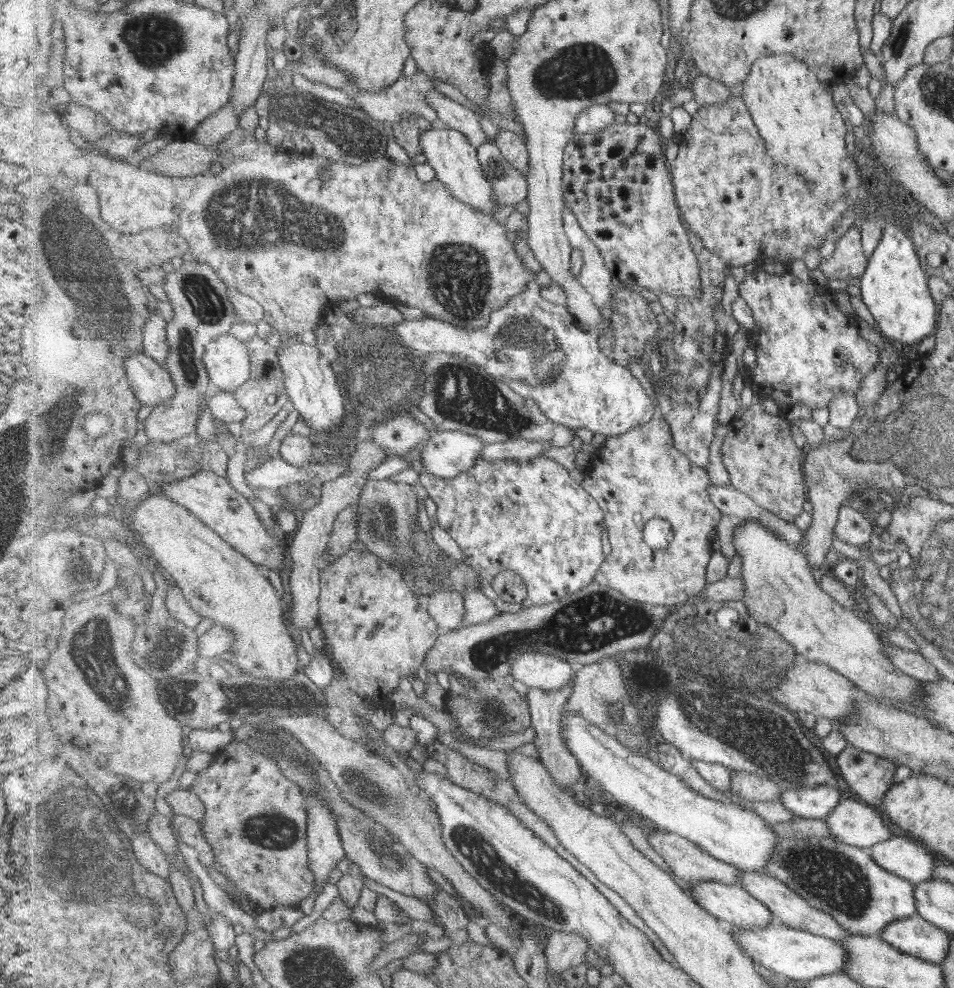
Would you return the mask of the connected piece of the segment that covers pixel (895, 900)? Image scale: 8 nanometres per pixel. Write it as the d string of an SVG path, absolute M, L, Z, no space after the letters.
M818 834L811 837L789 836L781 837L777 843L777 854L769 861L766 872L779 878L783 884L789 885L795 892L800 893L813 908L821 908L843 928L853 935L876 936L890 923L907 919L916 913L916 898L914 886L904 877L883 869L874 860L870 849L854 847L832 837L821 837Z

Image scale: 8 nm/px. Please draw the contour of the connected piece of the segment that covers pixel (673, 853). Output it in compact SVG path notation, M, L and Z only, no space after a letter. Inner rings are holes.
M662 830L649 831L646 835L650 846L664 859L664 862L671 868L673 875L683 881L695 884L715 880L732 885L741 885L741 880L739 880L739 875L743 873L741 869L734 870L732 866L712 857L703 847L691 842L689 839L677 833Z

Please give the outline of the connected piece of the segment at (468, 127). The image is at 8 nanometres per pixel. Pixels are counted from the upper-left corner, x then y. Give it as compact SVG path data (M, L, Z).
M429 92L427 101L431 107L436 109L441 122L447 124L449 128L455 128L459 132L465 133L473 147L479 149L489 142L487 134L483 132L479 124L480 116L477 112L470 110L463 104L457 104L444 94L438 96Z

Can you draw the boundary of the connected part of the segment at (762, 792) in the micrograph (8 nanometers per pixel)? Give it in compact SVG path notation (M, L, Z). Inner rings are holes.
M732 772L733 792L751 801L780 801L783 791L772 779L761 777L757 773Z

